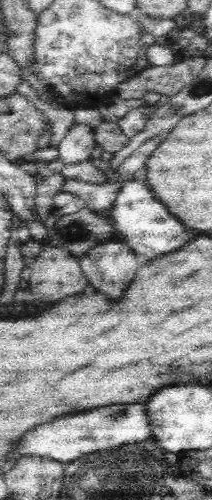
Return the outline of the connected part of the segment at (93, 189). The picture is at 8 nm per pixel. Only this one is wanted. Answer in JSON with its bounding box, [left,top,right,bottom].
[64,179,122,214]

